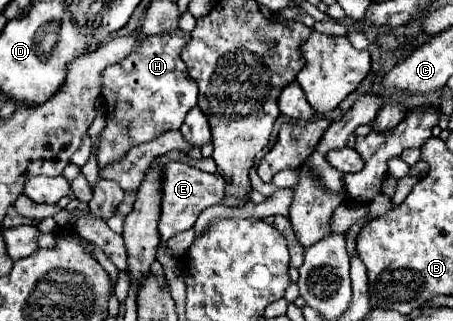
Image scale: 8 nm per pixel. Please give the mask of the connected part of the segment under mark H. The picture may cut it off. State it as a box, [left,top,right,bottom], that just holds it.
[97,29,197,167]

